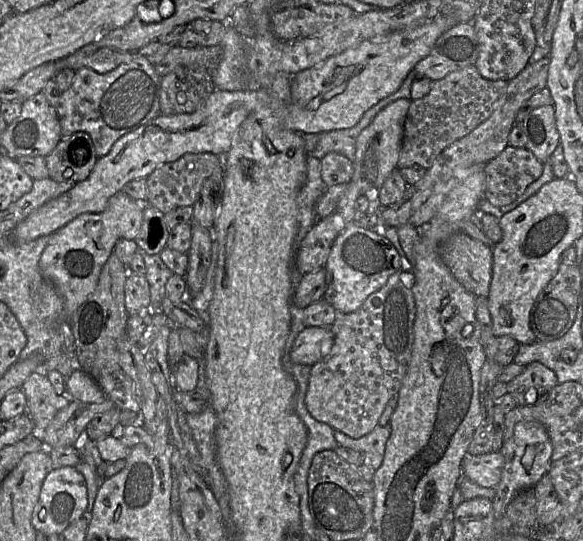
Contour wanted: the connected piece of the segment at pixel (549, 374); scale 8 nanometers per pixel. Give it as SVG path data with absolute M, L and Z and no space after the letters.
M532 362L518 376L507 382L506 387L517 404L524 406L535 404L557 384L557 376L553 370L540 362Z

